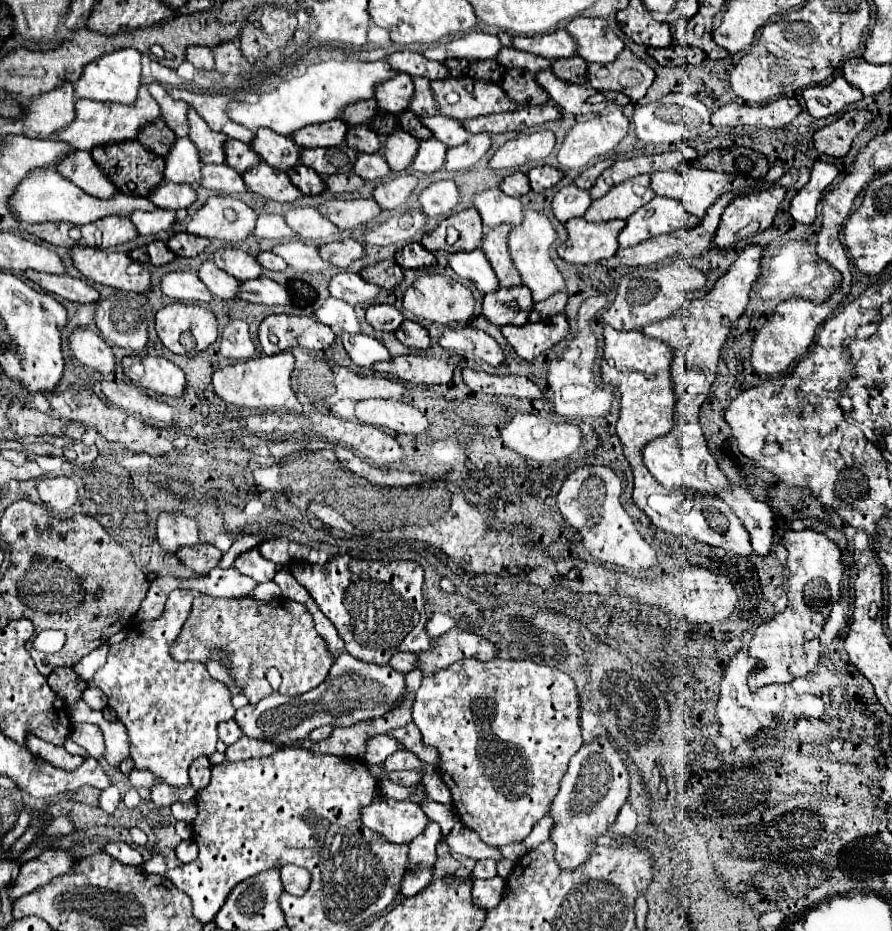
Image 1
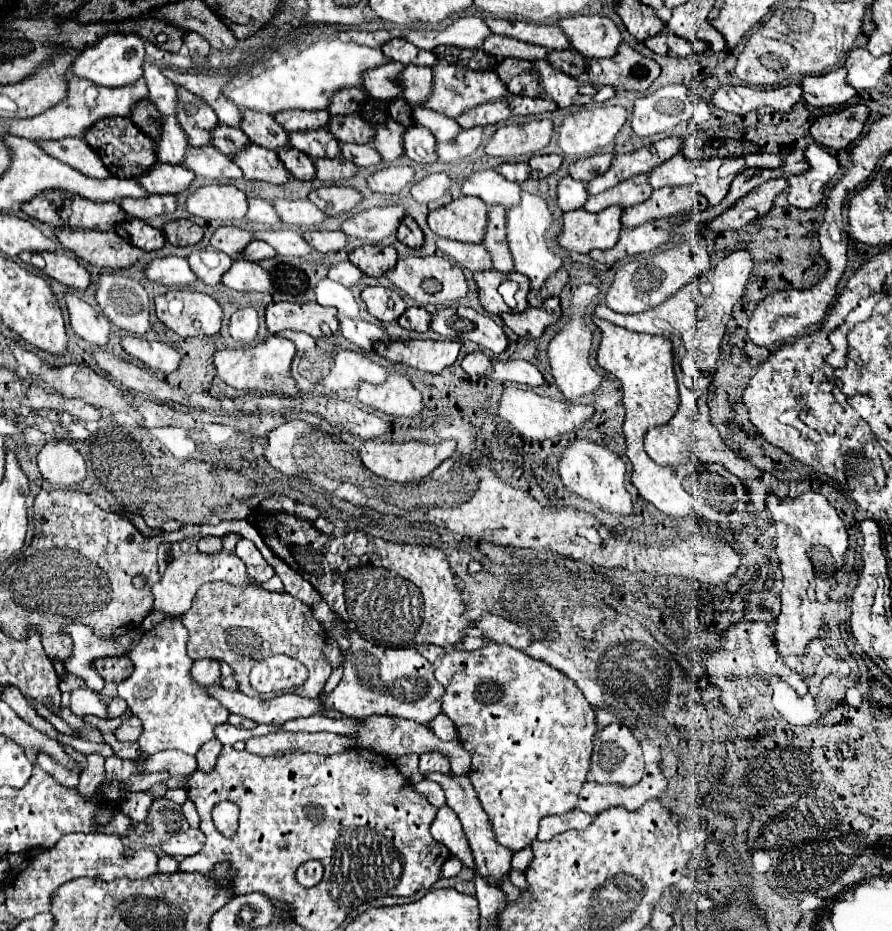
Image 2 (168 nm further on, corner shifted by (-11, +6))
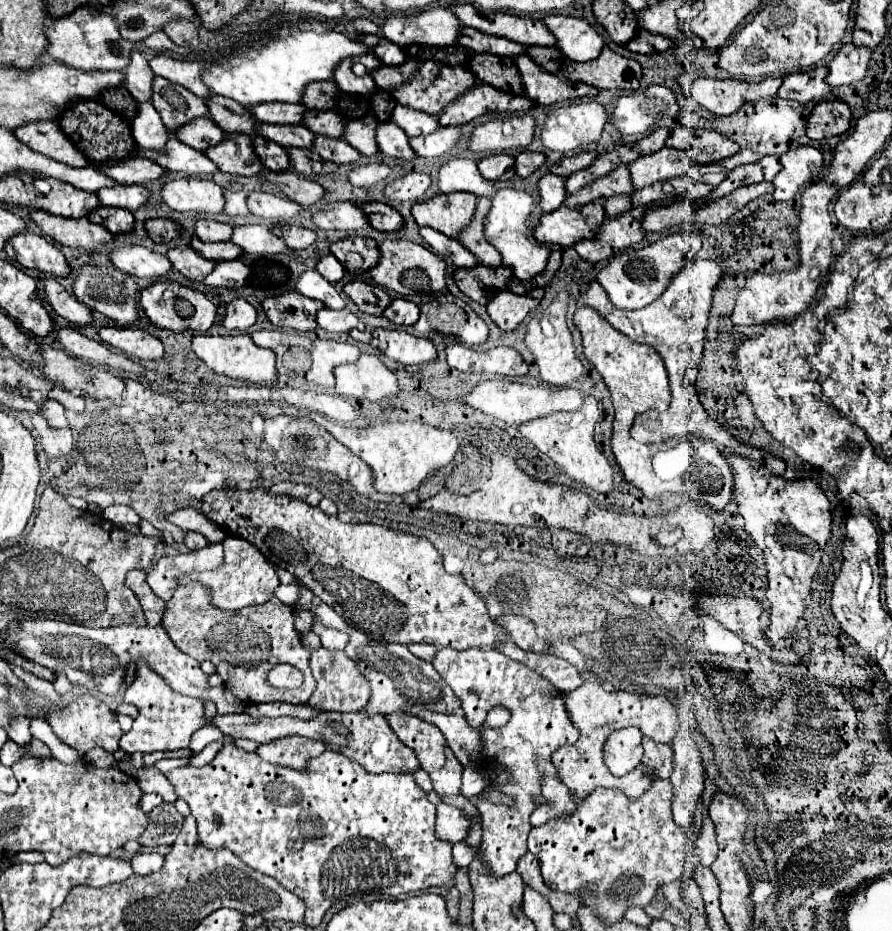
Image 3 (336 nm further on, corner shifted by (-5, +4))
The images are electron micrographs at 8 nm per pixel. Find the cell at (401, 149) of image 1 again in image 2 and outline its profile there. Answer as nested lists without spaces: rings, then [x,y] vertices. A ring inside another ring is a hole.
[[[389,120],[389,122],[381,124],[381,126],[377,126],[377,134],[375,134],[373,146],[377,148],[377,152],[385,160],[393,162],[393,160],[405,156],[405,148],[401,144],[401,136],[405,134],[405,130],[407,128],[401,126],[401,124],[397,124],[395,120]]]

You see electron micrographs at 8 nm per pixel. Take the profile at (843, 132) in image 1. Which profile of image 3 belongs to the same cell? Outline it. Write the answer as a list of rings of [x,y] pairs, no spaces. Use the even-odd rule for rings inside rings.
[[[823,100],[819,102],[807,124],[807,136],[813,140],[823,140],[847,132],[851,122],[851,110],[841,100]]]

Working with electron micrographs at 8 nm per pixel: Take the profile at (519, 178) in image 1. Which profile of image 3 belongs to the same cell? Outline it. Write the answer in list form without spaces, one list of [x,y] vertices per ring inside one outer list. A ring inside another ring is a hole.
[[[491,154],[491,156],[487,156],[487,158],[477,162],[481,176],[491,180],[491,182],[515,178],[513,164],[515,164],[515,160],[509,154]]]

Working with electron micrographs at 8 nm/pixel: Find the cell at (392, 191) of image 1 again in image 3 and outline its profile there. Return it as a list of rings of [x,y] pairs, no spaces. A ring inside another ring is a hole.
[[[361,164],[357,168],[353,168],[347,178],[353,186],[361,186],[361,188],[367,188],[367,186],[373,186],[381,180],[387,180],[391,174],[391,168],[389,166],[383,166],[383,164]]]

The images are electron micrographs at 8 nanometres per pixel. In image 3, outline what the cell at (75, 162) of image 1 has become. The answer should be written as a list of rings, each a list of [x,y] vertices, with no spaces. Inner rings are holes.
[[[31,122],[31,126],[19,126],[19,130],[13,130],[13,134],[31,150],[47,158],[73,168],[89,166],[87,158],[69,142],[69,138],[59,130],[57,122]]]

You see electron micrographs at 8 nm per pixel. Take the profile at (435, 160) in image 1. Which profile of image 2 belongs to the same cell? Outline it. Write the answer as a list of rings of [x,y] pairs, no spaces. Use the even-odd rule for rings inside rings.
[[[413,126],[407,128],[405,136],[403,136],[403,146],[405,146],[405,156],[413,162],[419,164],[429,164],[429,162],[437,162],[437,138],[421,126]]]

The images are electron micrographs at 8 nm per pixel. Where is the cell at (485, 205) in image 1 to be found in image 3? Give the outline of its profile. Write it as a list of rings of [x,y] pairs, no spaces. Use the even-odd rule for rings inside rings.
[[[451,158],[447,164],[439,168],[439,190],[443,194],[449,192],[471,192],[475,196],[493,196],[493,182],[481,178],[477,164],[465,158]]]

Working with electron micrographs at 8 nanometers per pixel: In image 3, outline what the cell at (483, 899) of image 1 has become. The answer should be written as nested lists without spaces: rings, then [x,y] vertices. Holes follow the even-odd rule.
[[[447,804],[437,806],[437,826],[435,826],[437,838],[457,844],[467,838],[469,826],[471,818],[467,818],[463,810],[459,810],[457,806],[447,806]]]

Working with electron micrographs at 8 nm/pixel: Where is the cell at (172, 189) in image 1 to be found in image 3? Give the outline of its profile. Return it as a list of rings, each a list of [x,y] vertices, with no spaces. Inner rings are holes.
[[[135,156],[131,158],[131,162],[119,162],[119,166],[101,166],[101,172],[105,172],[119,184],[143,184],[149,180],[157,180],[165,170],[153,160]]]

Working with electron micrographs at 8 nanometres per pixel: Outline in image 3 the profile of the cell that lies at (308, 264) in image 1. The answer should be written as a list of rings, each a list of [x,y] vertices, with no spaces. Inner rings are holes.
[[[237,226],[231,234],[231,242],[237,244],[243,252],[255,254],[277,254],[287,248],[281,238],[269,232],[267,226]]]

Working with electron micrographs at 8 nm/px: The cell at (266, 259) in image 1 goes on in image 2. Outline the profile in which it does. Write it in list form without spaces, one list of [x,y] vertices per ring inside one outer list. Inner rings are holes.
[[[253,240],[253,242],[245,248],[243,256],[245,256],[247,260],[261,262],[261,260],[267,260],[267,258],[277,256],[277,252],[273,252],[273,248],[271,248],[269,244],[265,244],[265,242],[261,242],[261,240]]]

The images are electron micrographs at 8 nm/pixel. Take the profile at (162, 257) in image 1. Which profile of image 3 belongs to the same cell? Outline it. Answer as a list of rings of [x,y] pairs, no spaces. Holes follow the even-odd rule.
[[[101,206],[101,216],[103,216],[103,226],[109,228],[113,234],[129,232],[133,228],[133,214],[123,208],[107,208]]]

